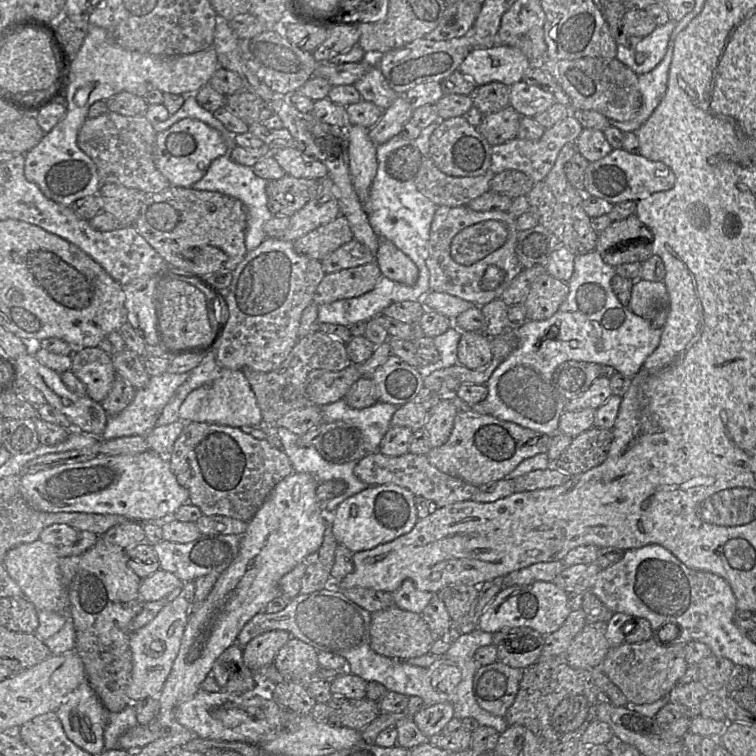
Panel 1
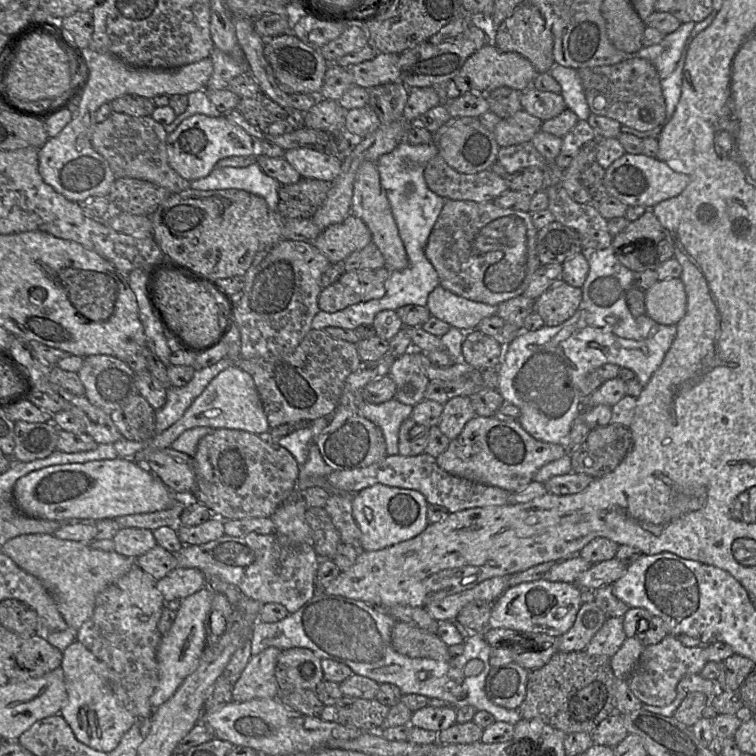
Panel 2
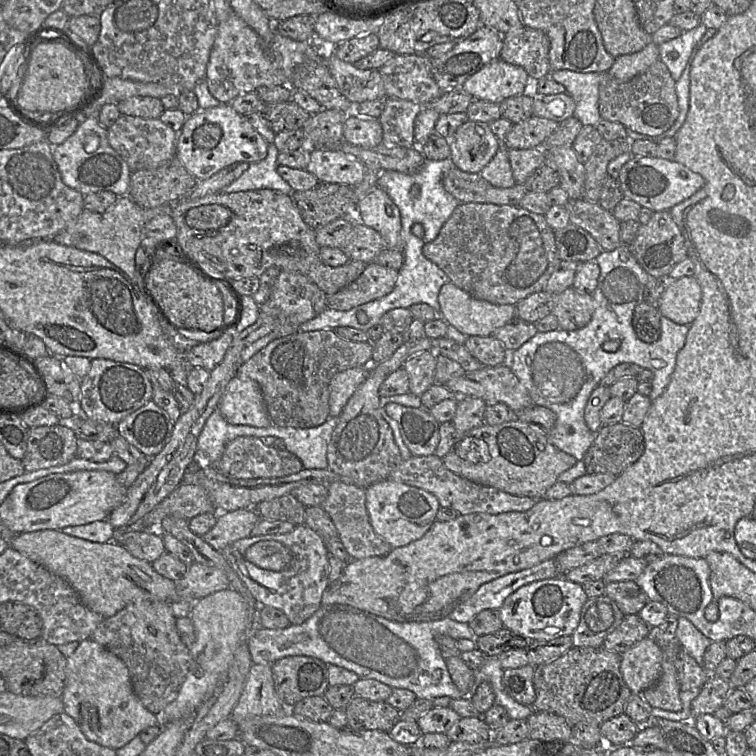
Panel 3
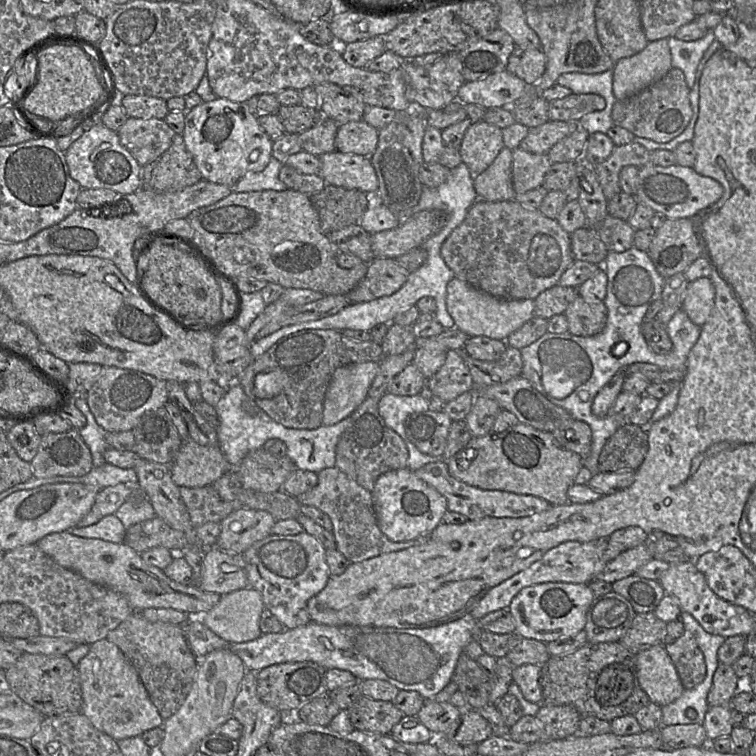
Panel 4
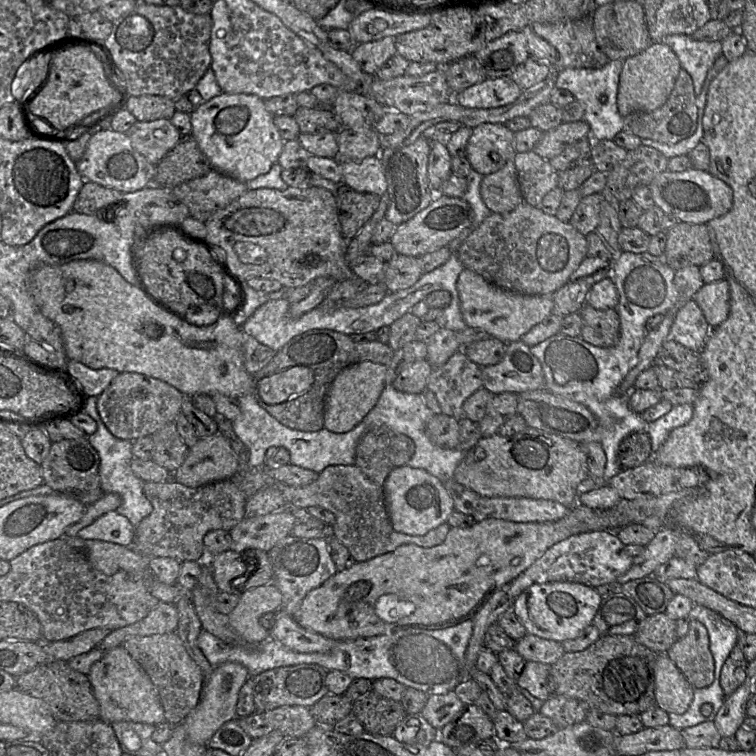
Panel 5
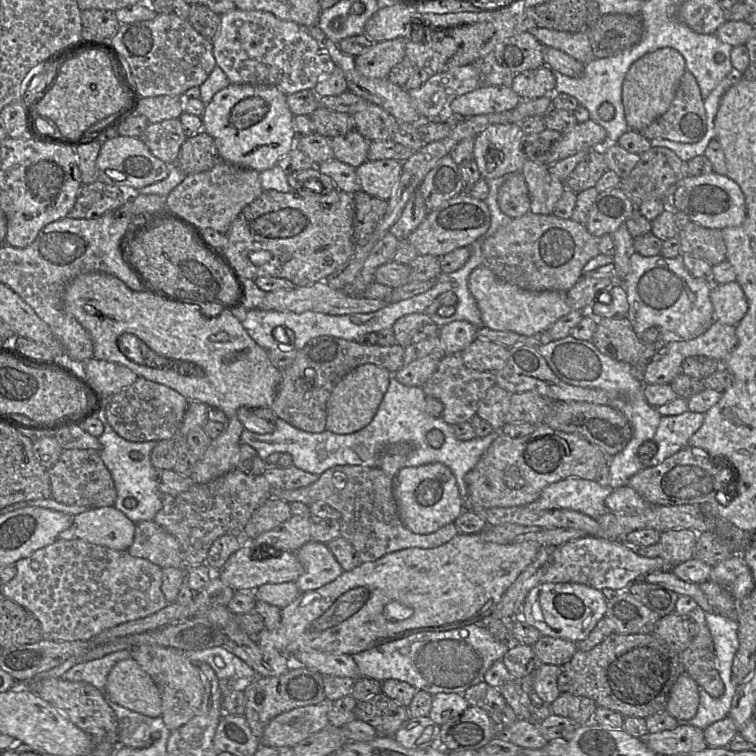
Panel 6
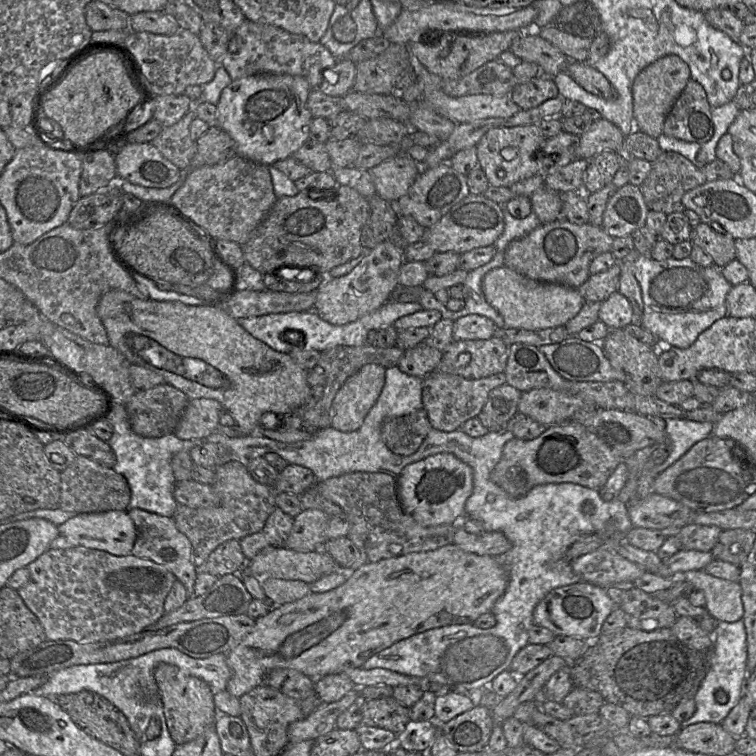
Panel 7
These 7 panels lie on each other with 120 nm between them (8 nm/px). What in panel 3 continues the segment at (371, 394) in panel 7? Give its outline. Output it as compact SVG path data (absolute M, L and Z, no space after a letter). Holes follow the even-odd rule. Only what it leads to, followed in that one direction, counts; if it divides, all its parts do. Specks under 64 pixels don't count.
M369 367L351 368L337 373L330 381L330 417L339 417L356 389L369 375Z

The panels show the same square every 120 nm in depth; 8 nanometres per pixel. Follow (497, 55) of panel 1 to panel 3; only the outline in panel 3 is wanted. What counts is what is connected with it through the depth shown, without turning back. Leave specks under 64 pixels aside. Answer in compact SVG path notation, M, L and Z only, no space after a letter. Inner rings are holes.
M501 58L473 73L462 85L462 89L473 100L494 103L512 96L530 94L530 87L531 81L526 70Z

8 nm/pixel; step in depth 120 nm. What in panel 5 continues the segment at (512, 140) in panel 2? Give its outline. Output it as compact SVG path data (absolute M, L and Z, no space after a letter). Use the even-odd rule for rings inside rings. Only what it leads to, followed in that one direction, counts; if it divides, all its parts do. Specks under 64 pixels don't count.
M585 120L563 122L544 132L533 148L533 152L546 160L559 155L568 145L589 137L590 126Z

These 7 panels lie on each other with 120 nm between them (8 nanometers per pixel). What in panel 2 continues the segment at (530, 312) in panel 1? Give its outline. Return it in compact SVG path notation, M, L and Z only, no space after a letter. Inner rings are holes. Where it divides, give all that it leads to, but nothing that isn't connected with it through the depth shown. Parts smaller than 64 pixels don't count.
M561 281L535 302L535 311L546 326L558 326L571 318L582 301L582 290Z

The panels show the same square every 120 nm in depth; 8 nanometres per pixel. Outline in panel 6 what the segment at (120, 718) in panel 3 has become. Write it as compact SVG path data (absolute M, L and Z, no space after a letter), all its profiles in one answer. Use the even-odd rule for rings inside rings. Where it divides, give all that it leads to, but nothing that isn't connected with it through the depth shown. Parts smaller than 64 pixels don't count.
M132 658L114 665L107 678L105 694L108 700L145 716L156 718L162 714L157 685Z

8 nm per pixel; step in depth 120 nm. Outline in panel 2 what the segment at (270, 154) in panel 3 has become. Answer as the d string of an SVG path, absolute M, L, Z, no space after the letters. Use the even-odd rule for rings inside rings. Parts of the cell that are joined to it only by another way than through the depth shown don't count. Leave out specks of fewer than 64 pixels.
M257 163L247 167L215 167L206 177L190 181L194 190L240 189L265 199L272 210L277 210L281 184L266 175Z

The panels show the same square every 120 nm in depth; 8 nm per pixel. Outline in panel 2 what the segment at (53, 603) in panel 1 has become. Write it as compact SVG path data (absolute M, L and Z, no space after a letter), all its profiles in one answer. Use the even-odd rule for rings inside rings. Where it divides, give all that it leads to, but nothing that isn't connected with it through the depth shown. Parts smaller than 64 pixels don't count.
M53 534L20 535L5 542L1 551L44 584L68 629L73 631L92 616L97 595L137 565L136 559L114 550L94 549L84 542L60 539Z

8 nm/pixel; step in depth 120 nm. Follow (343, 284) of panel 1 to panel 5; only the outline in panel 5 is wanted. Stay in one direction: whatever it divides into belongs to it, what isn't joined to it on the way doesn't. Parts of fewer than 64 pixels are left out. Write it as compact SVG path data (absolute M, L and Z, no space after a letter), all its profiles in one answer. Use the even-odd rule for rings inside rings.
M395 255L385 263L384 285L389 293L412 287L423 275L419 257Z

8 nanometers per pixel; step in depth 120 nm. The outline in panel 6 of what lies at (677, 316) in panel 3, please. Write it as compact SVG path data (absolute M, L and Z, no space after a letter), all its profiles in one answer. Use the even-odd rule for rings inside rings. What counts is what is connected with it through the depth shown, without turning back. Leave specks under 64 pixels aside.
M736 281L713 284L710 300L714 309L714 321L736 326L748 311L747 298Z

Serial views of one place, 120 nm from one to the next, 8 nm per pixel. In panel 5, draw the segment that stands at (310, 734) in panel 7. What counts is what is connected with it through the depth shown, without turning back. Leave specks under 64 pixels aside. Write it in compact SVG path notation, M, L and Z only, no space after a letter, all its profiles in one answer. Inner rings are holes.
M283 706L266 712L254 712L238 719L238 723L252 739L272 731L279 731L284 738L303 738L316 725L310 708L304 706Z

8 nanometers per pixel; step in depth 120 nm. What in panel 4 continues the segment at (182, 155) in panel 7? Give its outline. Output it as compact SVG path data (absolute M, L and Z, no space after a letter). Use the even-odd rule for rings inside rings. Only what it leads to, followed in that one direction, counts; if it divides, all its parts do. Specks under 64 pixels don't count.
M133 117L126 120L117 134L121 145L141 166L160 157L176 135L163 119Z

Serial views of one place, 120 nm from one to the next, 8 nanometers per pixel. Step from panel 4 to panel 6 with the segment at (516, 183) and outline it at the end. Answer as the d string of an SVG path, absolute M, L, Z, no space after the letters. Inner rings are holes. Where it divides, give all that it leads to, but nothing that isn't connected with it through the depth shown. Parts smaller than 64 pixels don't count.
M526 159L521 173L530 194L530 212L534 214L552 215L555 204L566 189L563 183L549 172L547 165L531 159Z

